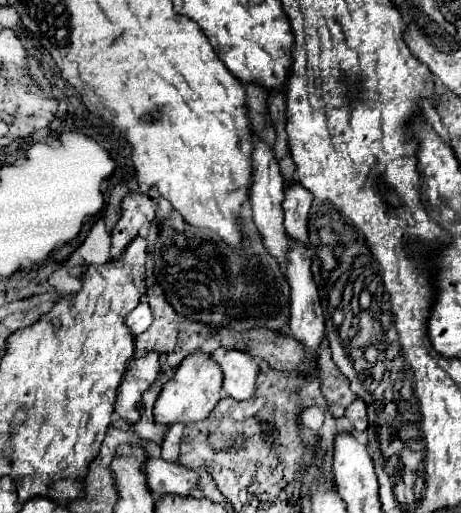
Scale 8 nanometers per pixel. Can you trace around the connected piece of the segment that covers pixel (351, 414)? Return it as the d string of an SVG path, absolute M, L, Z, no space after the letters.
M359 399L353 401L353 403L347 407L345 417L349 419L351 427L357 429L357 431L365 431L367 425L369 425L369 421L367 421L367 411L365 411L365 403L359 401Z

